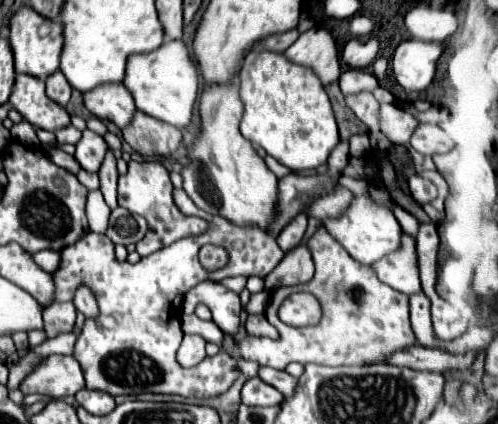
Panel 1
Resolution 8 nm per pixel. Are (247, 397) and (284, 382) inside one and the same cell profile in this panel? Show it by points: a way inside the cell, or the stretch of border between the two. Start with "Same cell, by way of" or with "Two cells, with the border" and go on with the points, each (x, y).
Two cells, with the border (259, 377), (262, 380), (264, 380), (264, 382), (270, 384), (270, 386), (274, 386), (274, 388), (277, 388), (284, 395), (285, 399)

